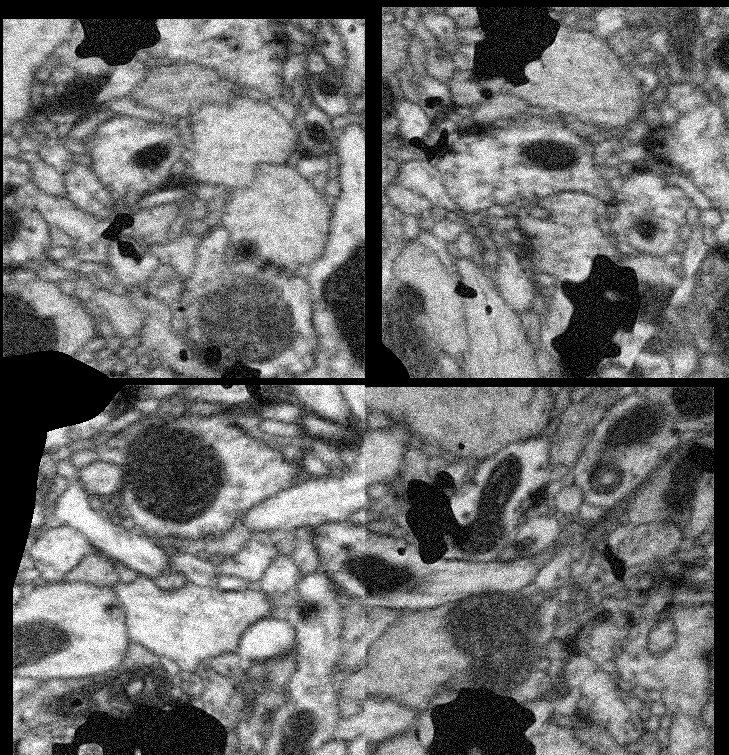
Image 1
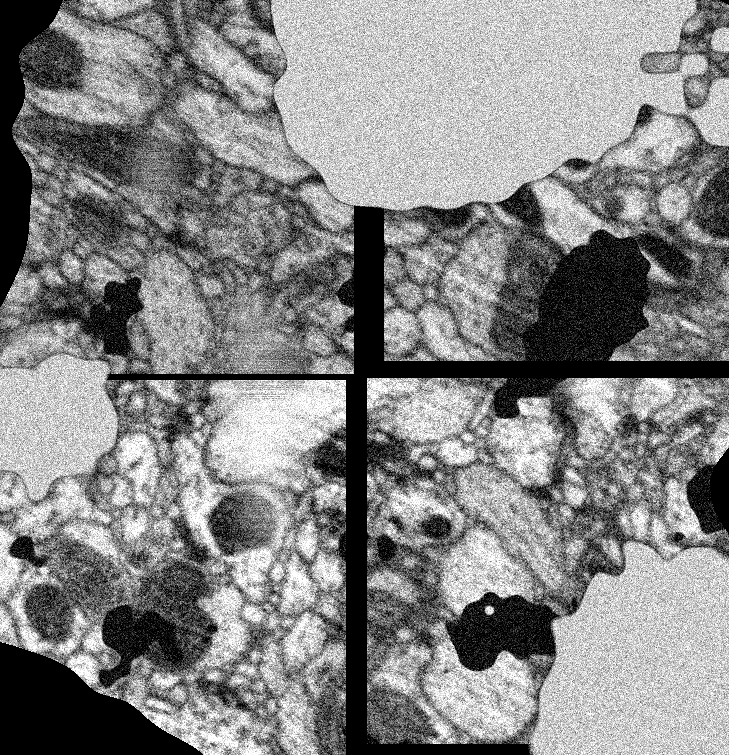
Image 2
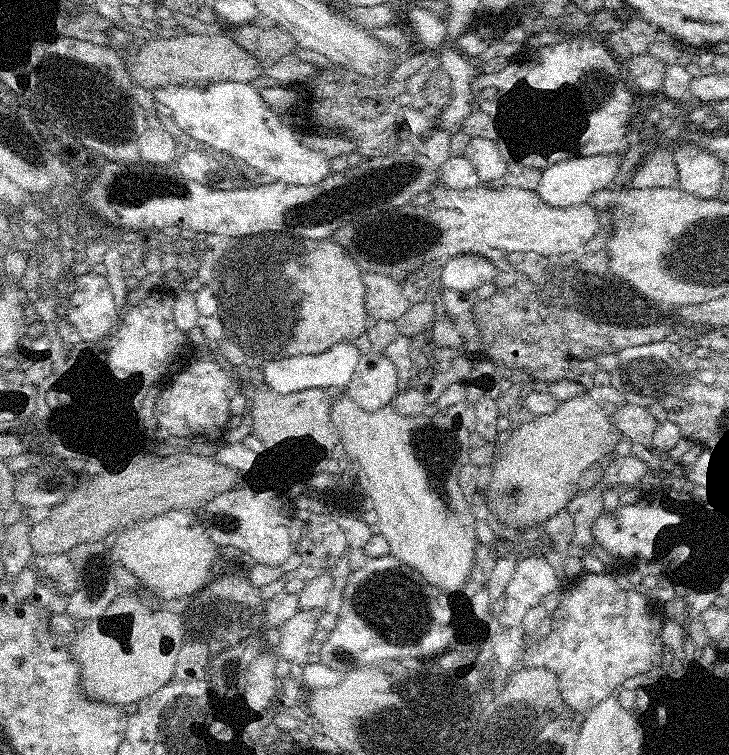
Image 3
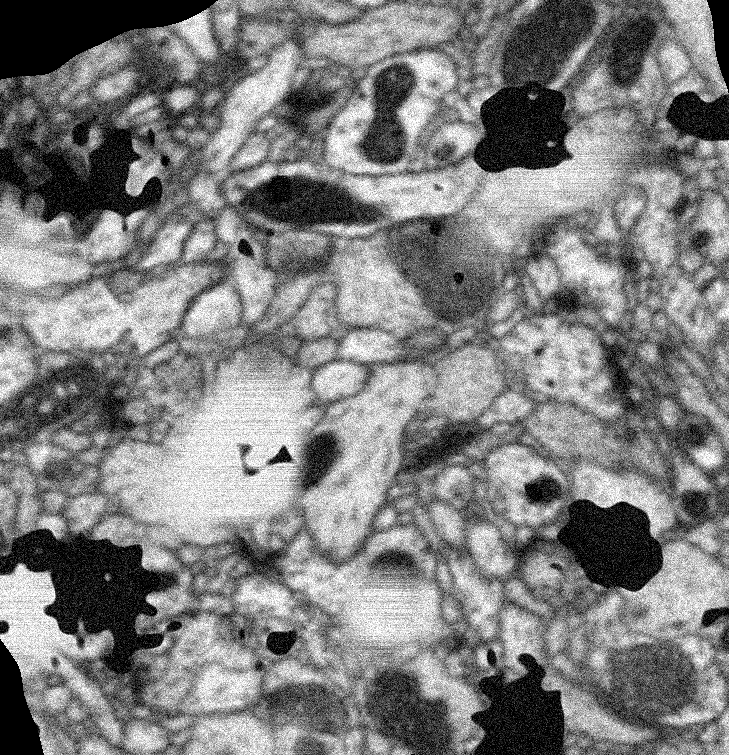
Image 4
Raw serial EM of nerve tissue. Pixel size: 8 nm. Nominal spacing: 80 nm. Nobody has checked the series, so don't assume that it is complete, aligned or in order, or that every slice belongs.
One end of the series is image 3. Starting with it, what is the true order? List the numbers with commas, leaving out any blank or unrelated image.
3, 2, 4, 1

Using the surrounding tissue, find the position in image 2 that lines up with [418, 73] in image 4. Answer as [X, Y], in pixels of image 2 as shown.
[657, 117]

